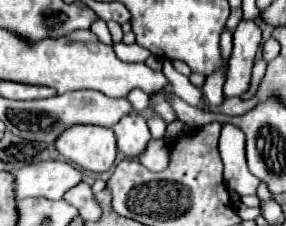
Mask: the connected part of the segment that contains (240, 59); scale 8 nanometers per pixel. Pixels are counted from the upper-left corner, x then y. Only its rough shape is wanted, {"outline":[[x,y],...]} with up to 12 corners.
{"outline":[[253,20],[239,22],[223,86],[225,98],[245,94],[261,44]]}

